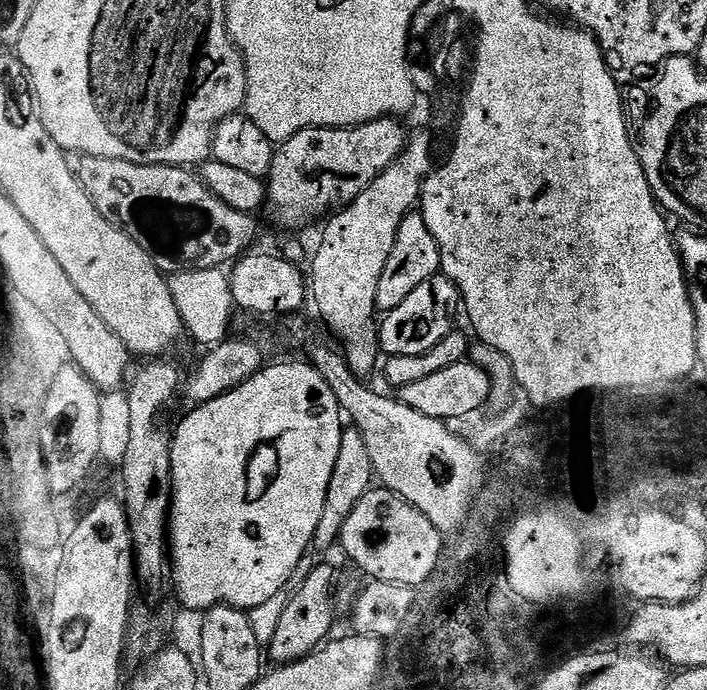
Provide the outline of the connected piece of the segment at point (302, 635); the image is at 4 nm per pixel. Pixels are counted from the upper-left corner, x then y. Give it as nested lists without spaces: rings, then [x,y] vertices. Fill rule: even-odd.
[[[320,564],[306,572],[303,573],[304,581],[291,589],[286,610],[282,610],[282,618],[278,621],[278,631],[266,645],[267,655],[268,652],[272,655],[273,665],[293,664],[296,660],[306,658],[333,635],[332,623],[336,620],[336,608],[332,605],[332,587],[336,584],[336,576],[328,564]]]

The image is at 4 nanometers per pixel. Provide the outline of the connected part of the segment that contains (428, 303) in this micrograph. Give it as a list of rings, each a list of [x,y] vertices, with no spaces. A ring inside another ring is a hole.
[[[443,274],[426,278],[414,294],[409,294],[402,302],[402,306],[394,306],[379,321],[378,335],[380,337],[380,350],[385,357],[398,354],[426,354],[426,350],[438,346],[446,334],[453,331],[452,307],[458,304],[456,284]]]

